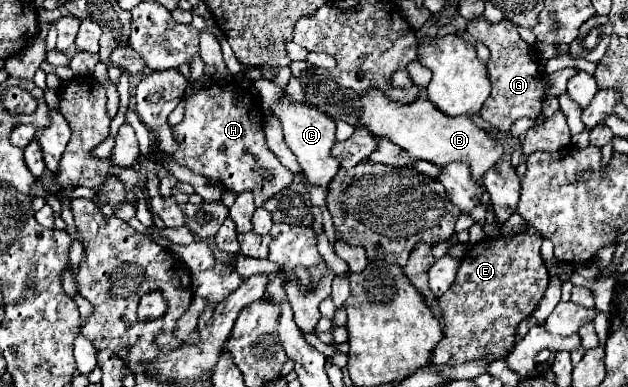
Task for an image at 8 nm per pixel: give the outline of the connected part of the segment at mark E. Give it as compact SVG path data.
M526 227L514 237L486 237L464 253L454 287L438 297L440 313L448 317L448 323L442 341L430 353L430 361L460 365L484 355L500 359L510 351L518 323L532 313L548 285L540 243L542 235L534 227Z

